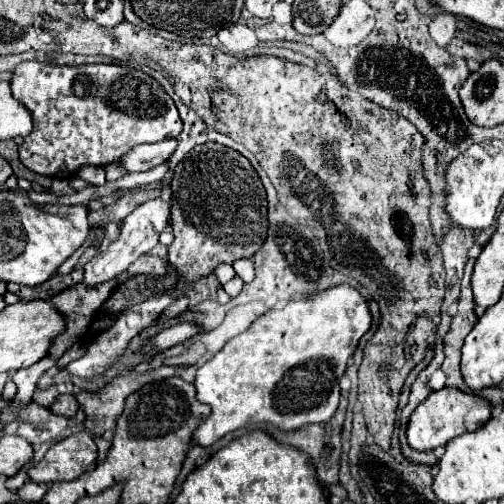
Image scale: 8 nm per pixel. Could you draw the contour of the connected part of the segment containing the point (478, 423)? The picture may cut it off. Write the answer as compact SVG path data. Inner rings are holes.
M444 387L440 391L434 391L424 403L420 403L408 423L408 443L410 447L418 451L432 451L442 445L446 445L450 439L462 435L464 431L476 431L492 417L492 405L488 399L462 393L454 387Z

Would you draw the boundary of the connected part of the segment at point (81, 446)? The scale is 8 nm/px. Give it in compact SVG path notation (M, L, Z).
M80 431L52 445L44 459L28 469L28 475L36 483L74 481L96 461L96 457L94 437Z

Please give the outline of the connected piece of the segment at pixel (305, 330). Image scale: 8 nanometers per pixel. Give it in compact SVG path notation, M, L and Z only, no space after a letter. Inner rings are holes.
M336 285L308 299L294 299L282 309L270 309L258 317L244 333L230 339L220 353L196 371L196 395L212 407L210 417L194 431L194 439L208 447L226 433L252 423L274 423L280 429L298 429L306 423L326 423L338 409L338 377L344 375L360 337L370 329L372 313L366 299L350 285Z

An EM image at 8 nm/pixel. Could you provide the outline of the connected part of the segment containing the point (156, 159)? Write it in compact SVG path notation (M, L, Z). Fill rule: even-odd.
M166 139L162 143L146 143L142 147L134 147L134 151L126 153L120 161L130 173L148 171L160 163L164 163L178 147L178 139Z

